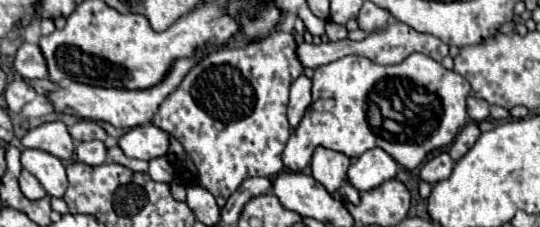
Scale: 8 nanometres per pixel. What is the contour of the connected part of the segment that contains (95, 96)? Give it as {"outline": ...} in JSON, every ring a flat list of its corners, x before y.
{"outline":[[181,58,173,64,169,76,149,88,149,90,115,90,115,88,99,88,99,86,87,86,87,84,79,84,79,82,71,82,67,88,59,88,55,92,49,92,47,98,51,102,51,106,55,108,57,114,71,114,77,118,85,118,85,120,103,120,109,122,117,128,133,128,133,126,141,126,147,124,153,114,157,112,159,104,179,86,179,82,183,80,183,76,189,72,189,68,195,64,195,58]]}

